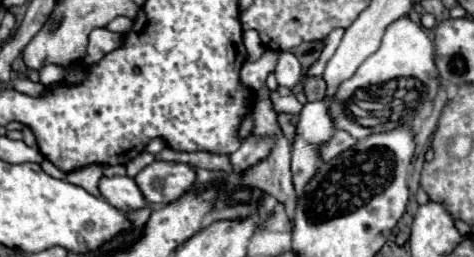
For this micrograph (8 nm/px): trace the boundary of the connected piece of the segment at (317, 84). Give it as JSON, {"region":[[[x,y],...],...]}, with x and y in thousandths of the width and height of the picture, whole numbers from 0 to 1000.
{"region":[[[656,296],[656,304],[643,311],[639,366],[643,366],[648,397],[681,389],[686,381],[686,350],[690,350],[690,327],[681,319],[681,296]]]}

